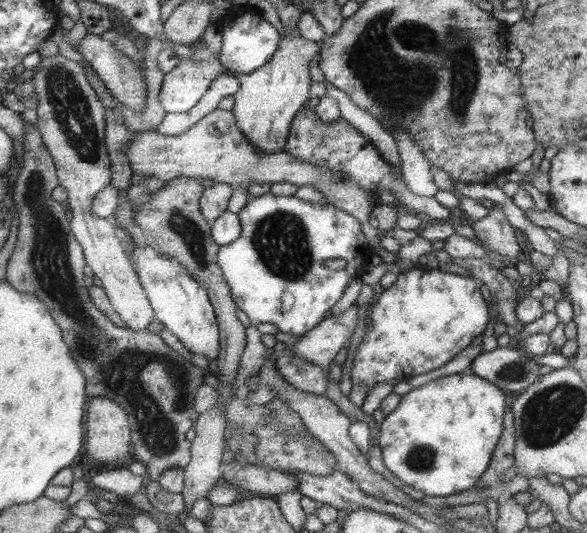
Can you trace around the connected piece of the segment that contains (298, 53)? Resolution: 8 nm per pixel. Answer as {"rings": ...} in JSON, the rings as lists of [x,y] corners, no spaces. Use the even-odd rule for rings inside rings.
{"rings":[[[297,27],[290,34],[285,30],[267,64],[256,69],[255,72],[235,75],[239,83],[232,107],[236,127],[259,153],[269,155],[269,153],[283,152],[291,121],[299,111],[299,107],[307,103],[309,68],[313,59],[319,57],[320,45],[309,39],[303,39],[298,34]]]}

